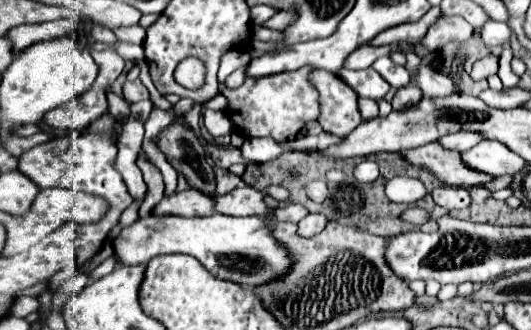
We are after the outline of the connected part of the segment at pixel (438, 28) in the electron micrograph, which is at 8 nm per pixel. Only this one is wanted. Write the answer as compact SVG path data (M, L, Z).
M439 17L427 31L423 43L433 51L439 43L445 41L467 41L473 35L473 25L467 23L463 17Z

